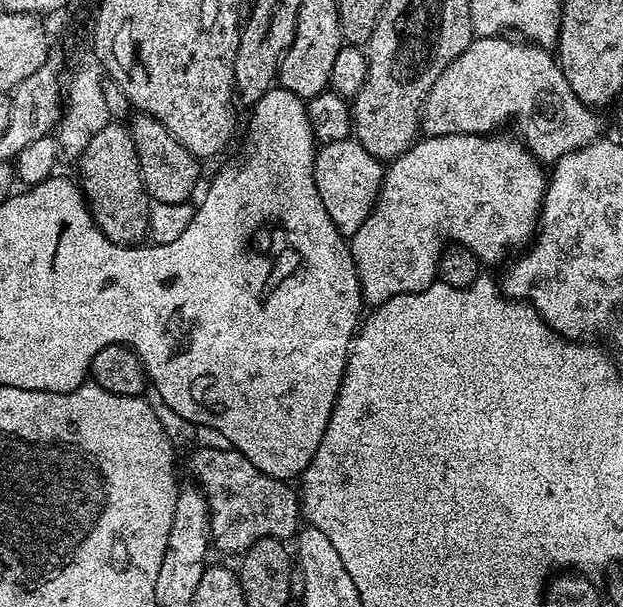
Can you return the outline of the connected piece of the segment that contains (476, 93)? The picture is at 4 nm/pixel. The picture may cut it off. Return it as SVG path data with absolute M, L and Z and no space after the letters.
M509 36L480 37L456 58L436 79L432 91L426 96L424 116L420 129L425 136L456 135L457 133L493 134L509 121L518 124L517 132L527 149L537 161L553 163L564 155L599 140L598 117L593 108L576 99L576 91L568 87L568 79L562 74L555 54L549 48L521 40L509 41Z

